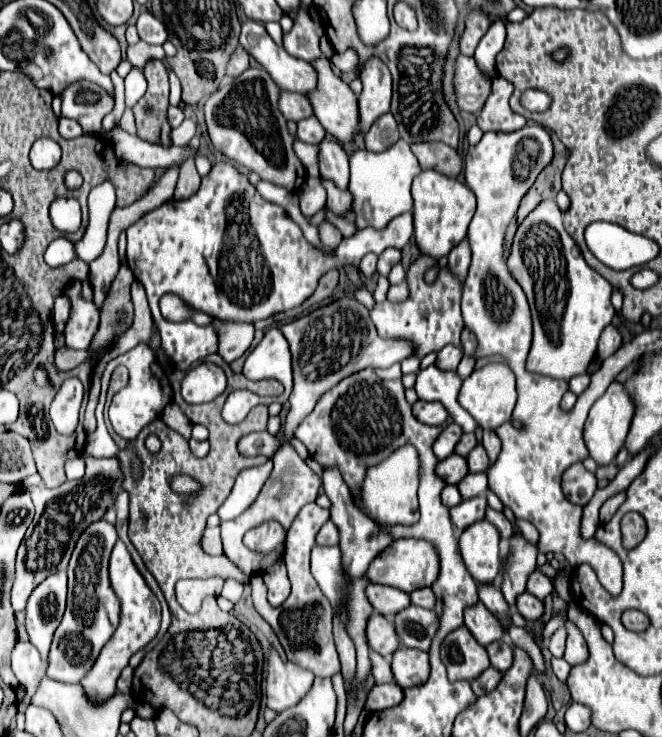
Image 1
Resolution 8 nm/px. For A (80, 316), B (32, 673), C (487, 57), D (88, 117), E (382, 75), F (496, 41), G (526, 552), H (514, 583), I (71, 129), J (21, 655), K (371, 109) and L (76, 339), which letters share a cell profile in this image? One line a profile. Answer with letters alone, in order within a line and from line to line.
A L
B J
C F
D
E K
G H
I

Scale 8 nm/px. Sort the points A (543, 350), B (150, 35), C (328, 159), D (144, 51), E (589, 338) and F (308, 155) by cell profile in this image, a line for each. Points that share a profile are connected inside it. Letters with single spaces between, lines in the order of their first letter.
A E
B
C
D
F

